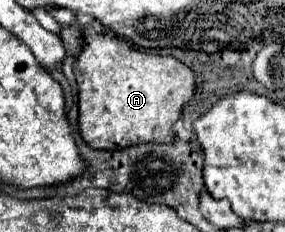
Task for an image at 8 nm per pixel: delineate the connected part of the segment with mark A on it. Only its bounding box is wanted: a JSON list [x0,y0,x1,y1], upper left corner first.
[75,26,197,150]

